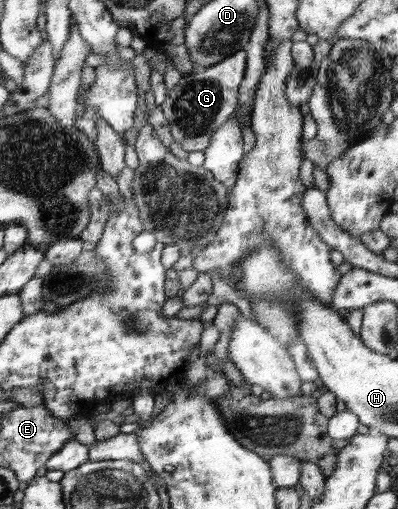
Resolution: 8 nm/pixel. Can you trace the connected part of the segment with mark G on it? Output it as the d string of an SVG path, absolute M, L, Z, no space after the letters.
M243 49L217 65L195 69L193 73L182 76L180 82L167 93L165 101L158 108L162 109L168 120L174 141L185 151L205 150L211 141L211 134L235 112L245 68L246 53Z

